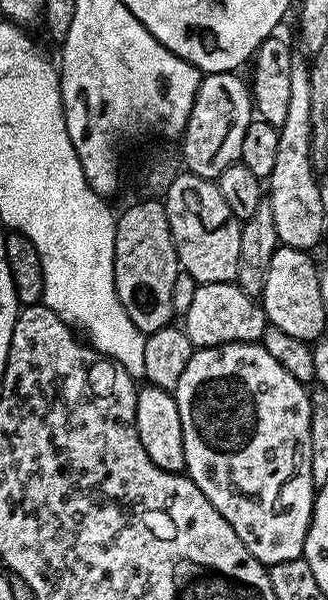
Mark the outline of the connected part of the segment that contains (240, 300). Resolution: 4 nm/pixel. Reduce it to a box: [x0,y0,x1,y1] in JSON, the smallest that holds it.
[183,281,266,348]

